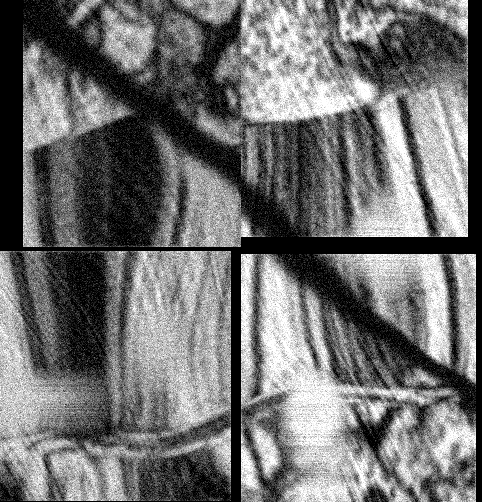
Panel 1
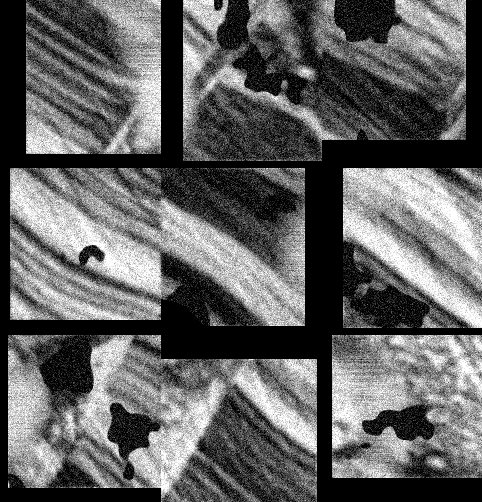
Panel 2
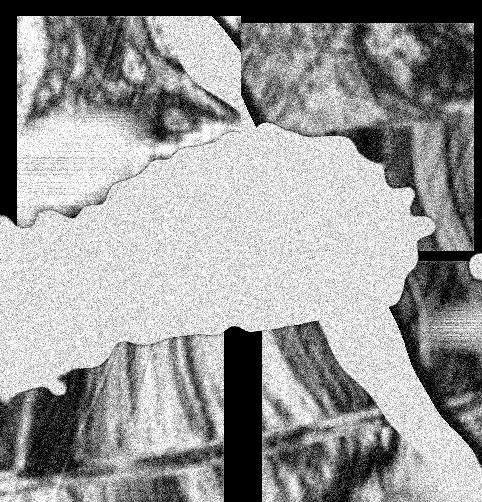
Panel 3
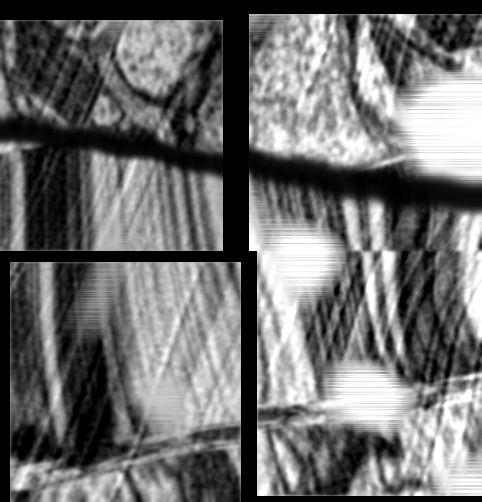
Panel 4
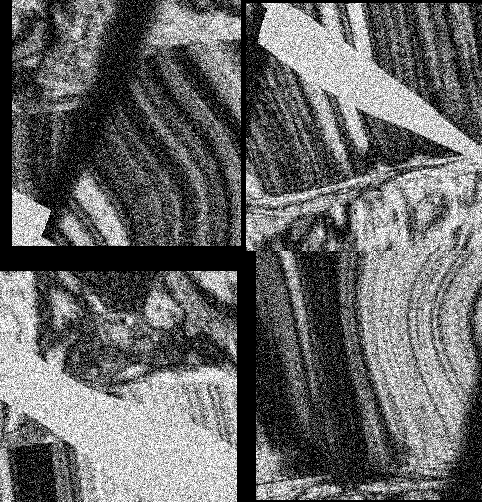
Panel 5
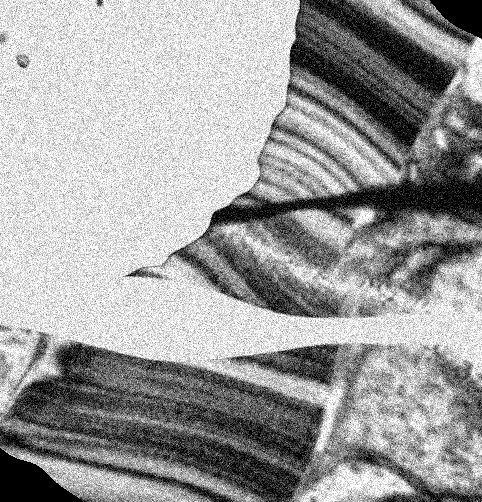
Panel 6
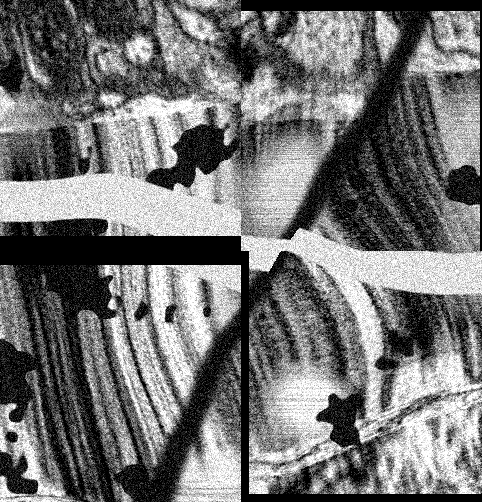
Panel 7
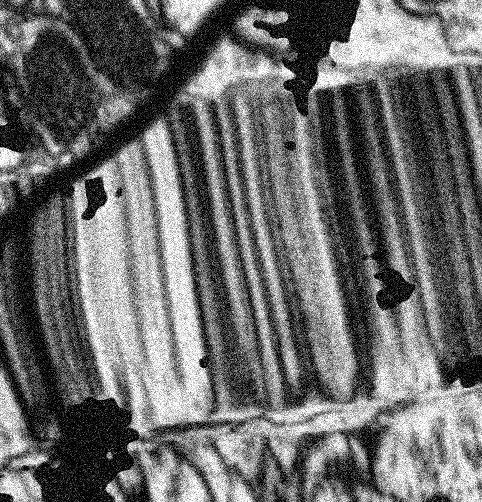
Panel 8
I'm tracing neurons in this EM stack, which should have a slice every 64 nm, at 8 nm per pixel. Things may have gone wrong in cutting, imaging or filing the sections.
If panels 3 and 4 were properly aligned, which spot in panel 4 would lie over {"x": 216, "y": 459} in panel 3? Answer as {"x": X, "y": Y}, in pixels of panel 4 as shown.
{"x": 268, "y": 422}

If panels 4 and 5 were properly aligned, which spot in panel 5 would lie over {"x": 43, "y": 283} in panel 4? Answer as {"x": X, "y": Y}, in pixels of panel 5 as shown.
{"x": 298, "y": 314}

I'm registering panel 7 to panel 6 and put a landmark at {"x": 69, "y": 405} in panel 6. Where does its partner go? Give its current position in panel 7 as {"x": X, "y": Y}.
{"x": 477, "y": 327}

